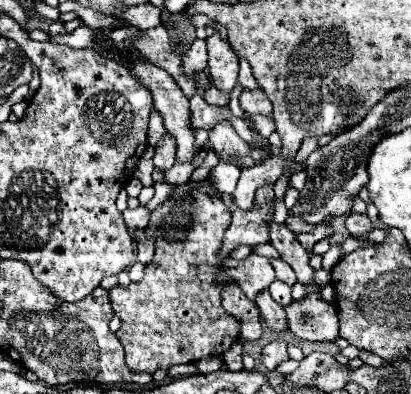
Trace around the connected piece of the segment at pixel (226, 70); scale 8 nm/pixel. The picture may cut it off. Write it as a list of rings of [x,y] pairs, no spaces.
[[[218,31],[208,39],[208,71],[212,83],[222,91],[232,91],[238,83],[238,57],[232,45]]]

